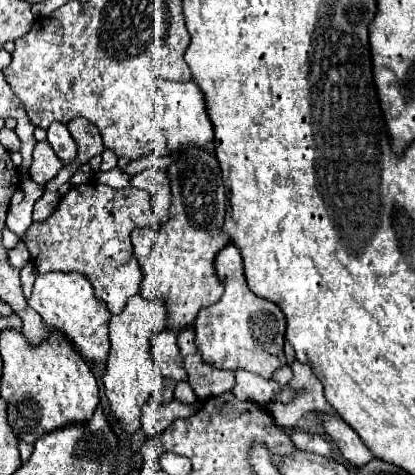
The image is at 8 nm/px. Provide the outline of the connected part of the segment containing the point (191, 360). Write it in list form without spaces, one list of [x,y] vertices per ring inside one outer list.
[[[185,328],[177,334],[177,342],[181,348],[181,356],[185,362],[185,370],[189,374],[189,384],[195,390],[199,400],[207,400],[219,396],[235,386],[235,372],[211,368],[201,360],[201,352],[195,346],[195,332],[193,328]]]

